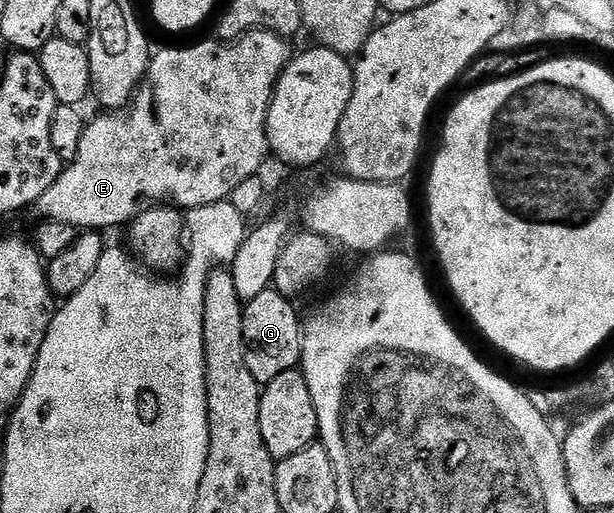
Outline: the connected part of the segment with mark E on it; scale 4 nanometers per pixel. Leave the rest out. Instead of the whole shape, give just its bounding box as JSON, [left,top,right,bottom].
[37,30,293,232]

